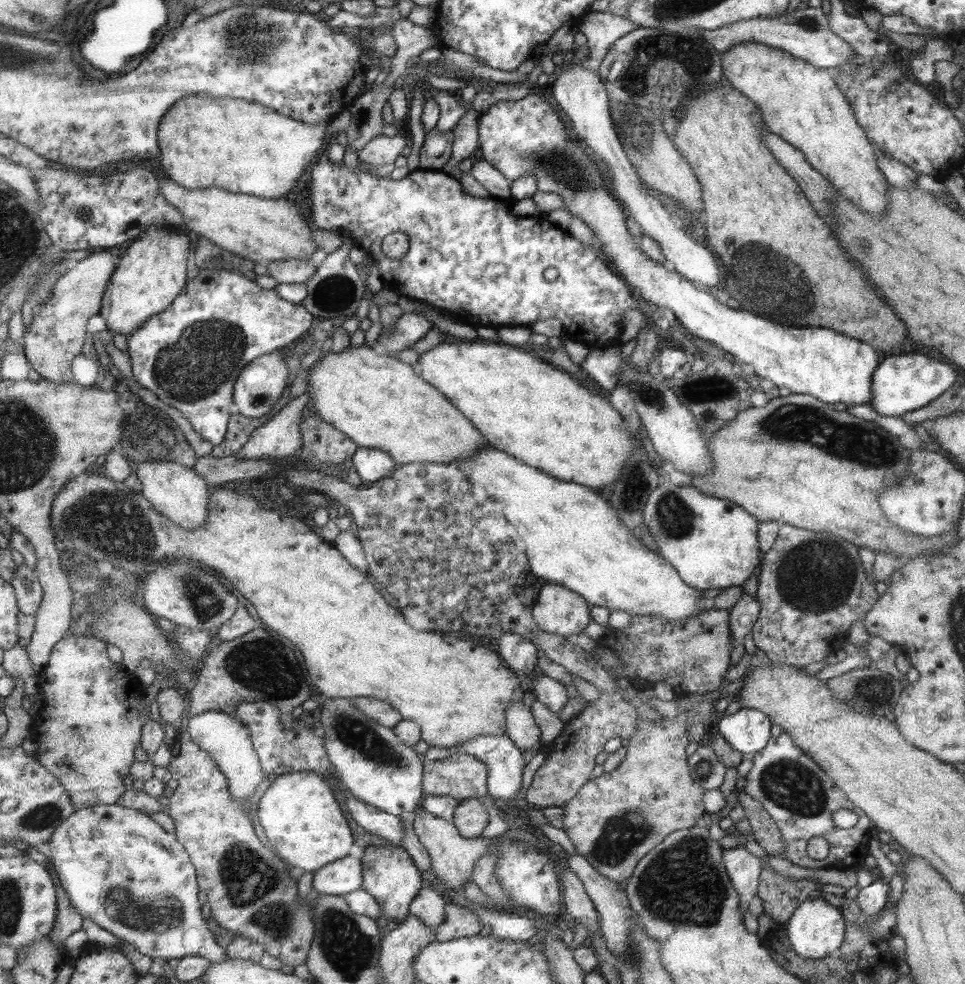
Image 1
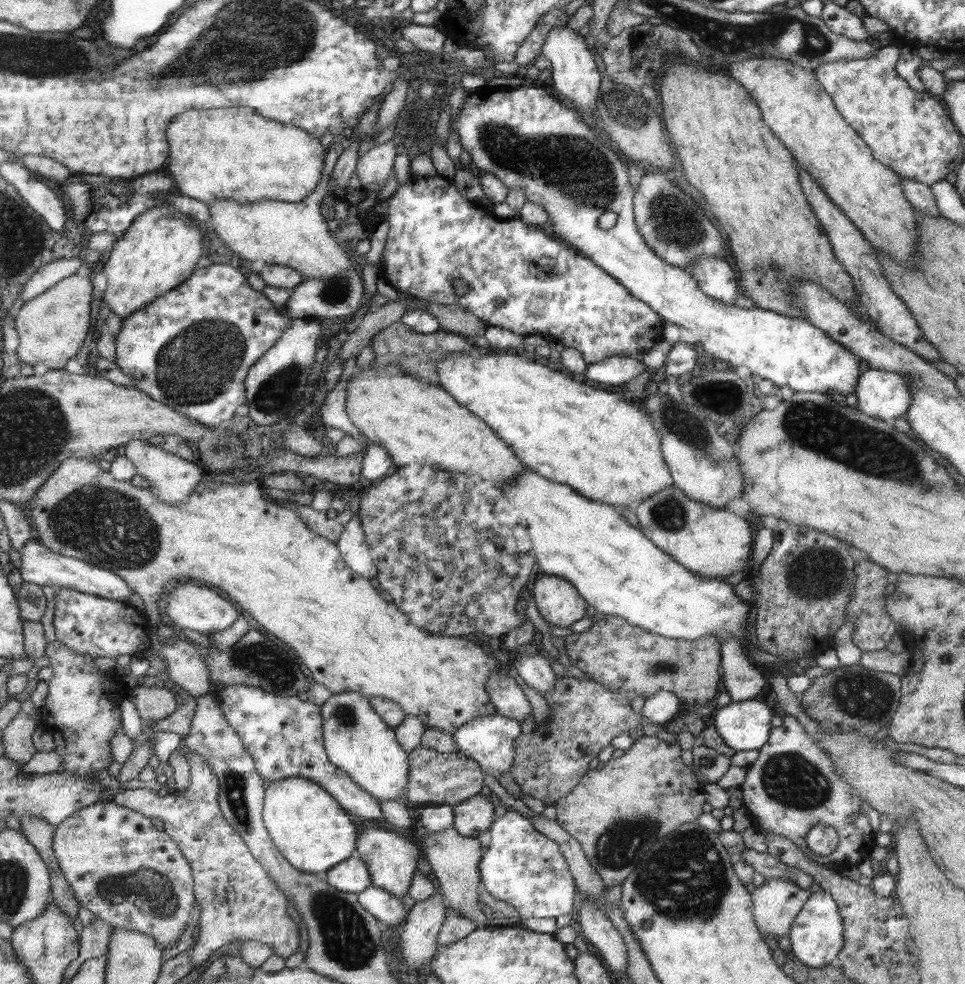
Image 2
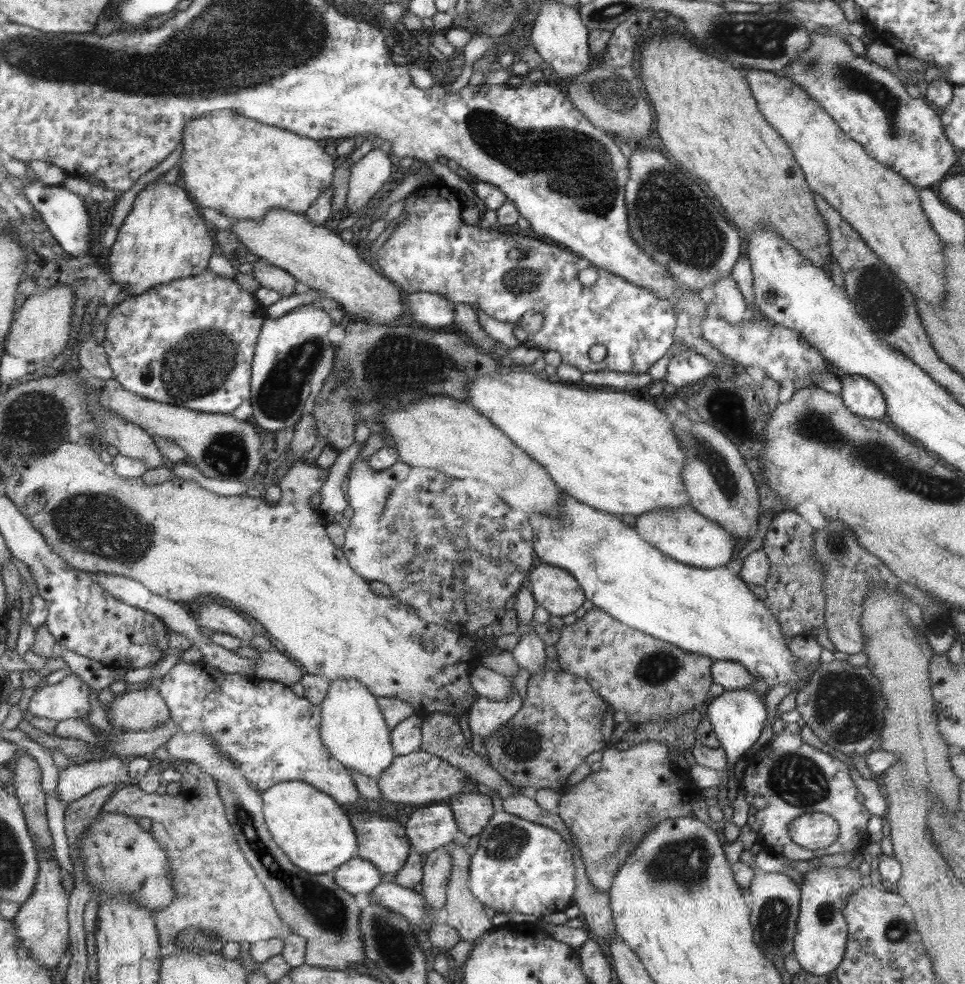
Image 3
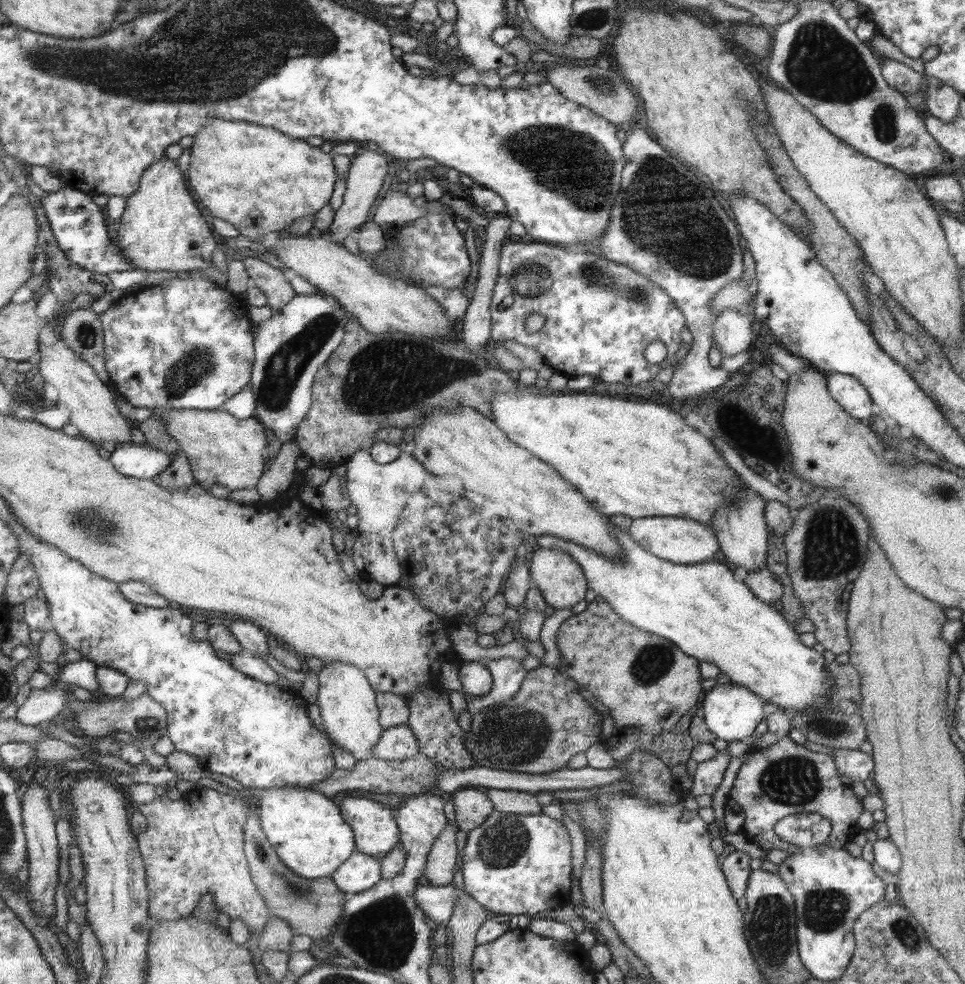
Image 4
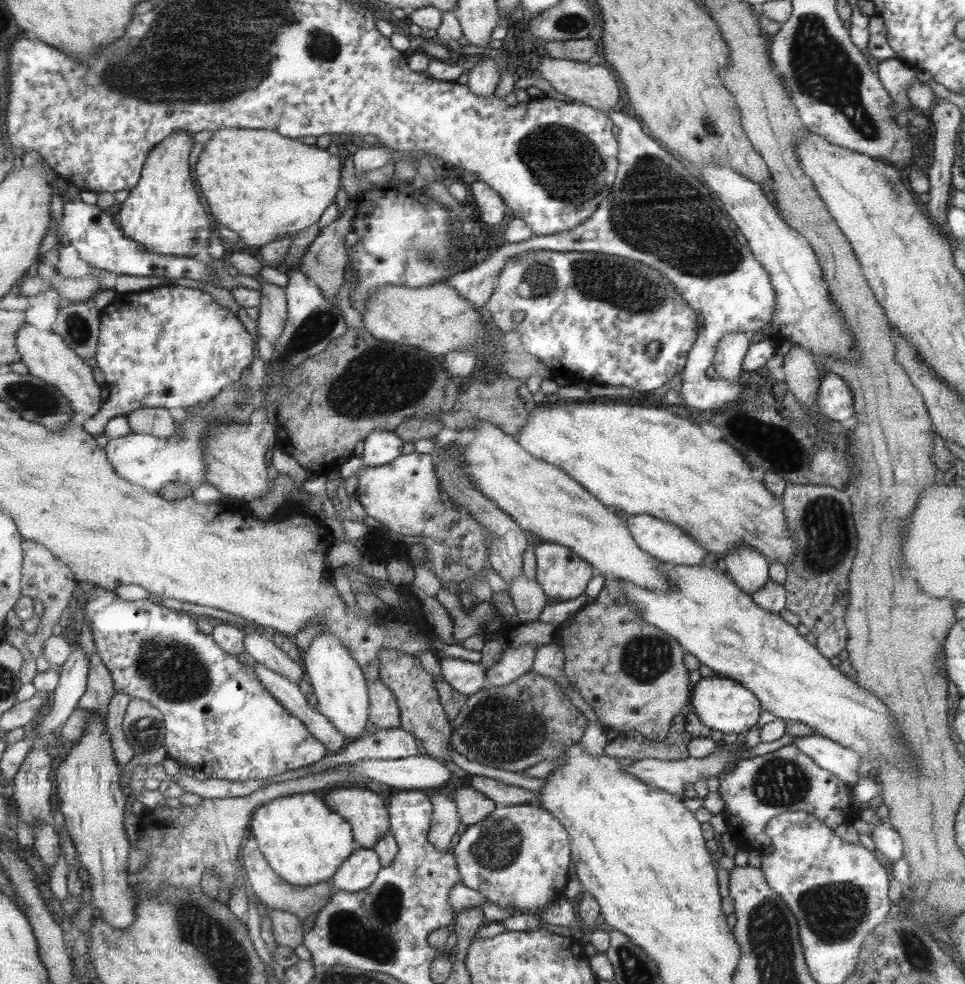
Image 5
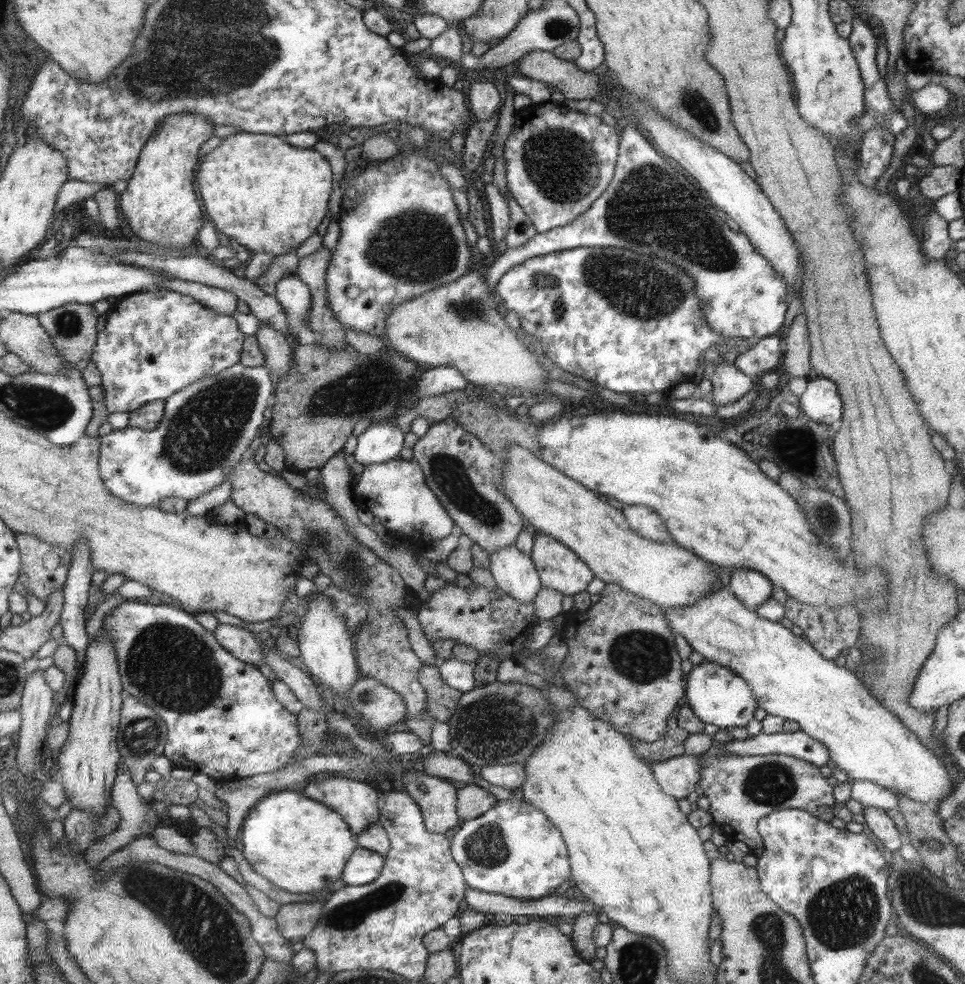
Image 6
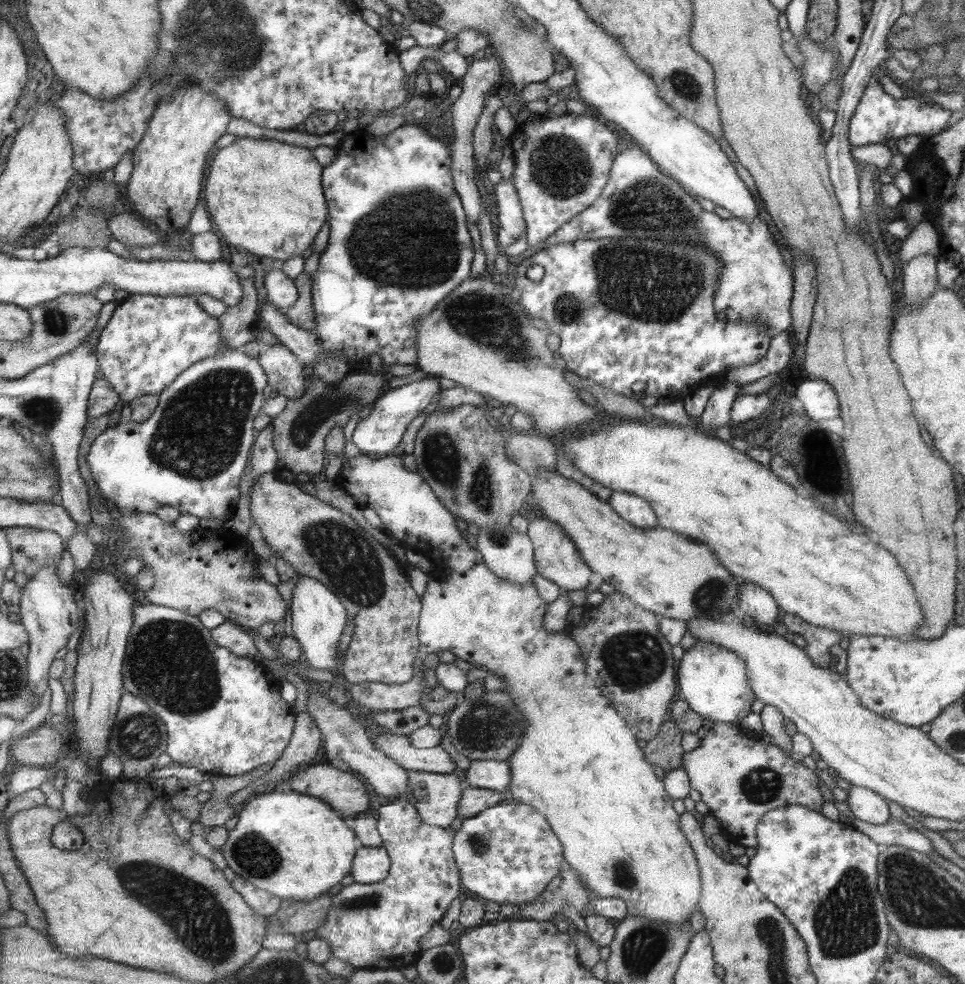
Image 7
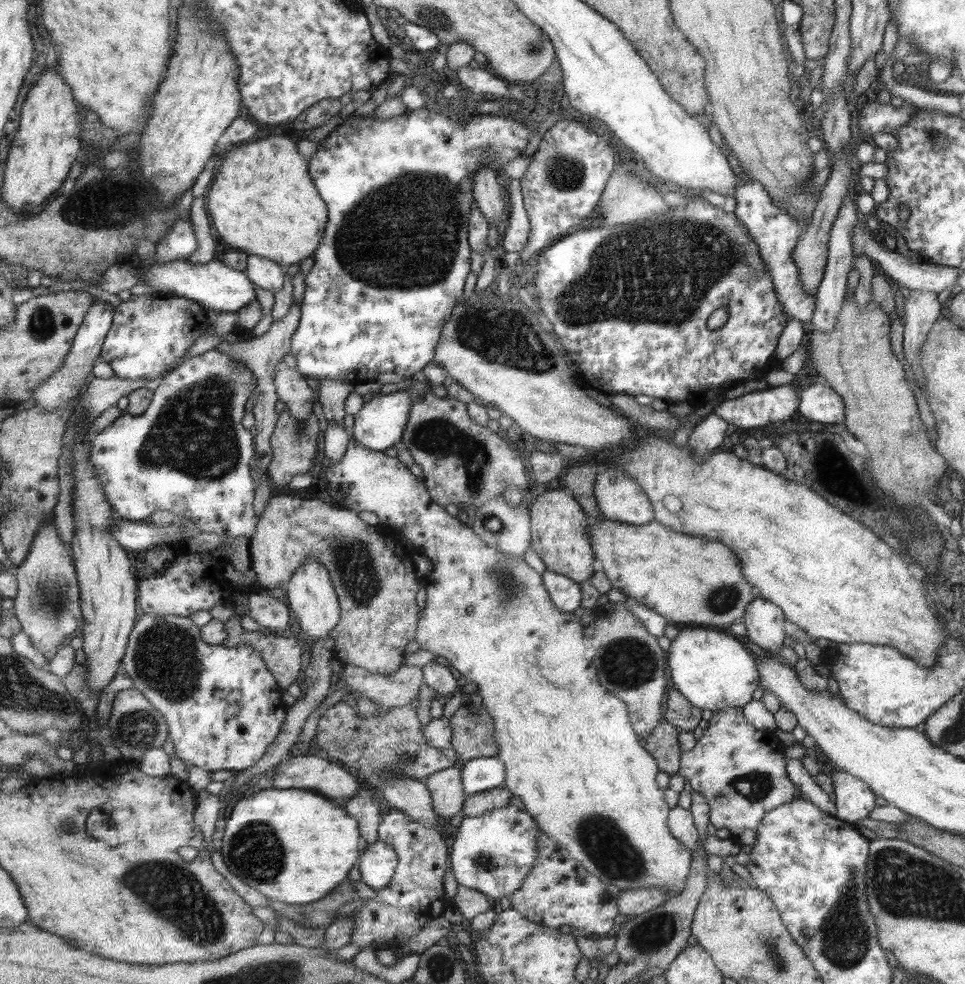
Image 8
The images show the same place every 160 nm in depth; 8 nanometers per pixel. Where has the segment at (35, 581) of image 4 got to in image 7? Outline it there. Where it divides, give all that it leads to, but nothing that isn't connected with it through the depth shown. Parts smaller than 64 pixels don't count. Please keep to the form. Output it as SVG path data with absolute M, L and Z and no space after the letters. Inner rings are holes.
M7 527L4 528L4 532L13 549L13 569L15 571L23 572L29 578L45 566L51 566L51 568L59 566L66 543L65 539L57 533L29 527Z

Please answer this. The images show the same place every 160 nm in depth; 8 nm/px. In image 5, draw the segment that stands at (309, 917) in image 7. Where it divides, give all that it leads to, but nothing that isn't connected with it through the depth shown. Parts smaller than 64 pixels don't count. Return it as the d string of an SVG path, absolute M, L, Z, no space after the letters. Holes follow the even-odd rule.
M273 909L269 916L272 928L268 936L273 939L273 942L292 950L302 944L304 932L300 918L290 912L277 909Z

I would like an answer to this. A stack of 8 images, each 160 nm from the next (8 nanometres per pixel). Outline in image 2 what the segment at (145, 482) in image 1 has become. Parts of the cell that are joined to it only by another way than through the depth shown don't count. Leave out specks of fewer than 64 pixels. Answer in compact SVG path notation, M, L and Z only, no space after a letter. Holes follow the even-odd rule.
M144 440L127 441L123 452L124 457L134 463L137 474L149 481L148 490L167 504L179 504L183 498L187 498L189 492L193 492L199 481L207 478L206 471L196 461L186 461Z

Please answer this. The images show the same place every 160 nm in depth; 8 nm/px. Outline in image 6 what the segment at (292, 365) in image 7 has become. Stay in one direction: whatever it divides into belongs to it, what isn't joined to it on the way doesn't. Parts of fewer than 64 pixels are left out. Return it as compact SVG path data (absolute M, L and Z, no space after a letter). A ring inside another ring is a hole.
M259 322L254 336L263 355L262 365L276 377L290 372L293 357L284 334L273 330L266 322Z

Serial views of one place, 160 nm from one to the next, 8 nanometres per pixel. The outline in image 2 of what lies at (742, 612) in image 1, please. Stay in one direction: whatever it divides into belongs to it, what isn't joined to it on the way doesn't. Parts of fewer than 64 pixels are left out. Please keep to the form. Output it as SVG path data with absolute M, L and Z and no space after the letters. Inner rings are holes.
M735 637L722 638L719 645L721 651L721 673L723 681L723 690L730 696L733 702L753 699L760 696L765 688L765 677L753 662L748 659L748 654L743 652L742 647L736 641Z

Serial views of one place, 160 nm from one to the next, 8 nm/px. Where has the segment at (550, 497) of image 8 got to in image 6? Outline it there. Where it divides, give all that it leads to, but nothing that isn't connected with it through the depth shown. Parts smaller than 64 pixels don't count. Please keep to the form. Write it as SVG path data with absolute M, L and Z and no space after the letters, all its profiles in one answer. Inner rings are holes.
M537 534L535 538L532 538L532 548L529 556L534 567L537 568L541 586L562 592L565 596L583 592L590 581L594 580L594 574L591 574L590 568L569 547L560 543L557 539L547 536L547 534Z

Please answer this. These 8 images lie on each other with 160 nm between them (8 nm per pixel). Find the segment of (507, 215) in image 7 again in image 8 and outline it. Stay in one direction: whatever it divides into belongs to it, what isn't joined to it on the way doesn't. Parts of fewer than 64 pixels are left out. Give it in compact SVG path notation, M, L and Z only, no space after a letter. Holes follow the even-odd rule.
M512 179L508 186L509 218L501 246L506 252L519 254L527 244L530 231L529 221L524 209L520 191L520 179Z

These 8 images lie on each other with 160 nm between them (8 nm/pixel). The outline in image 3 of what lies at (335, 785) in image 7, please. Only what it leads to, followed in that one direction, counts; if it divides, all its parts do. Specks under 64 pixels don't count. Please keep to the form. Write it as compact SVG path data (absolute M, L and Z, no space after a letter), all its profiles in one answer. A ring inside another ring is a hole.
M369 812L351 814L350 819L358 835L359 856L375 866L381 880L392 881L411 850L405 828Z

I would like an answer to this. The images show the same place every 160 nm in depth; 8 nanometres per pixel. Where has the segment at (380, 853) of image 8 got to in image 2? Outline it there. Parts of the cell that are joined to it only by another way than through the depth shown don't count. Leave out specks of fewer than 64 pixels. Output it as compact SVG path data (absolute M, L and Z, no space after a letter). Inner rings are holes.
M359 856L346 858L322 876L338 891L356 895L372 884L369 871Z

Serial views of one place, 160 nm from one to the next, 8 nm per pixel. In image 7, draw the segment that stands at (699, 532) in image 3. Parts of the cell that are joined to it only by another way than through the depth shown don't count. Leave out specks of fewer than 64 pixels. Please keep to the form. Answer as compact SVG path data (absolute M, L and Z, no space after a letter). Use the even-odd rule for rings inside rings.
M611 491L608 503L621 519L625 519L631 526L643 530L651 530L658 526L657 516L645 499L629 494L627 491Z

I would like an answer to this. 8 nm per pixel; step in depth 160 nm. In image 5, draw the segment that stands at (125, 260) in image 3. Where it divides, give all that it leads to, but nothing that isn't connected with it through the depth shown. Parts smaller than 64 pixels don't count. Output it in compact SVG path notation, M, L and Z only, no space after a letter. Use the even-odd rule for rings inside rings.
M189 131L165 137L142 164L142 177L130 188L115 212L123 234L139 243L148 253L192 257L207 246L211 222L191 184L189 152L194 146Z

